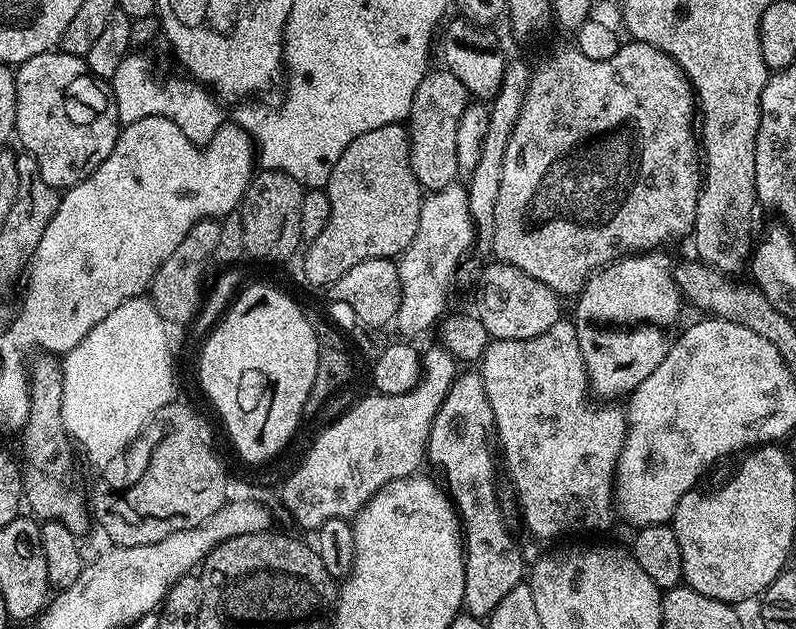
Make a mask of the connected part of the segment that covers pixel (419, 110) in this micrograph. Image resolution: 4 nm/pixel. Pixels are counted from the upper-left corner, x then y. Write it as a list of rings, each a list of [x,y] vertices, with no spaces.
[[[429,70],[422,78],[406,119],[408,153],[412,169],[421,189],[429,193],[457,183],[456,171],[460,168],[460,156],[456,153],[456,143],[460,140],[460,119],[470,103],[466,86],[462,86],[462,82],[454,78],[454,74],[446,70],[439,71]]]

